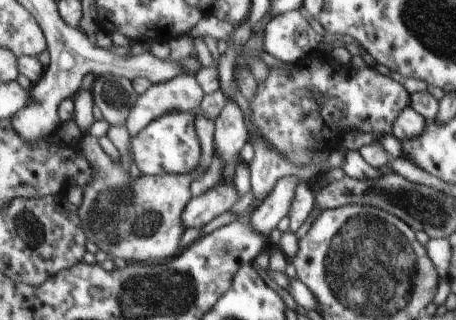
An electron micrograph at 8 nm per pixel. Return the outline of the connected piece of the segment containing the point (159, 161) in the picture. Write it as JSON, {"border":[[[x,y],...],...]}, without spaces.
{"border":[[[172,111],[147,124],[134,138],[130,138],[134,161],[143,175],[195,174],[198,179],[206,164],[202,162],[203,149],[195,129],[195,115],[189,112]]]}

